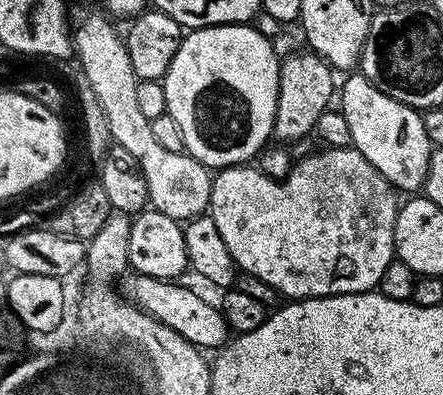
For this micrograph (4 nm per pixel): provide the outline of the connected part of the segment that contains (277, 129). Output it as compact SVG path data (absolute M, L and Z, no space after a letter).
M312 52L292 53L280 63L277 110L272 132L272 137L278 143L294 144L293 142L314 131L318 118L328 111L329 102L331 100L332 103L334 99L333 75L331 66Z

